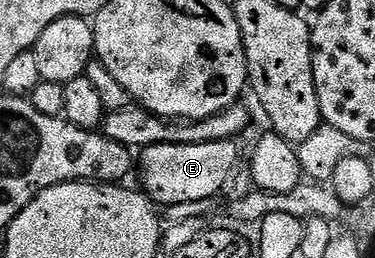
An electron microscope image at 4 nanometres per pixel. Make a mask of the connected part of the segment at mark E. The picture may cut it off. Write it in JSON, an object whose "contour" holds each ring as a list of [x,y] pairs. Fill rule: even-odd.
{"contour":[[[216,140],[204,144],[152,144],[141,150],[138,157],[141,188],[158,207],[213,200],[222,189],[227,188],[237,170],[236,144],[235,140]]]}

